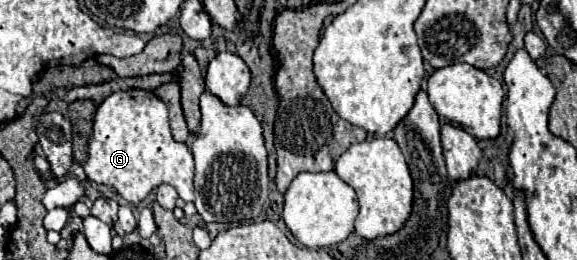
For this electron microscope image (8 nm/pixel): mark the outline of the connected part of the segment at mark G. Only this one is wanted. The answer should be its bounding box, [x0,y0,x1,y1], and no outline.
[84,88,194,204]

